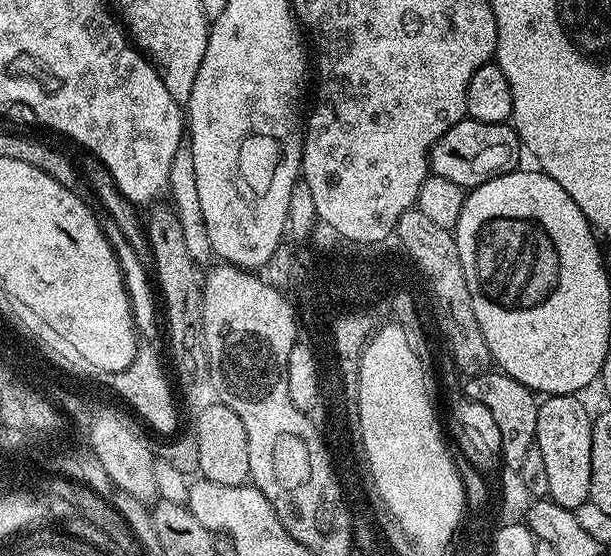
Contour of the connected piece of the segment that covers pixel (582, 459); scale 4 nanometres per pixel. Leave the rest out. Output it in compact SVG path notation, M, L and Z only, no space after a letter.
M551 395L538 404L536 417L536 437L534 442L544 456L544 466L548 472L548 498L564 509L575 511L580 505L590 502L592 489L592 411L581 403L578 395Z

